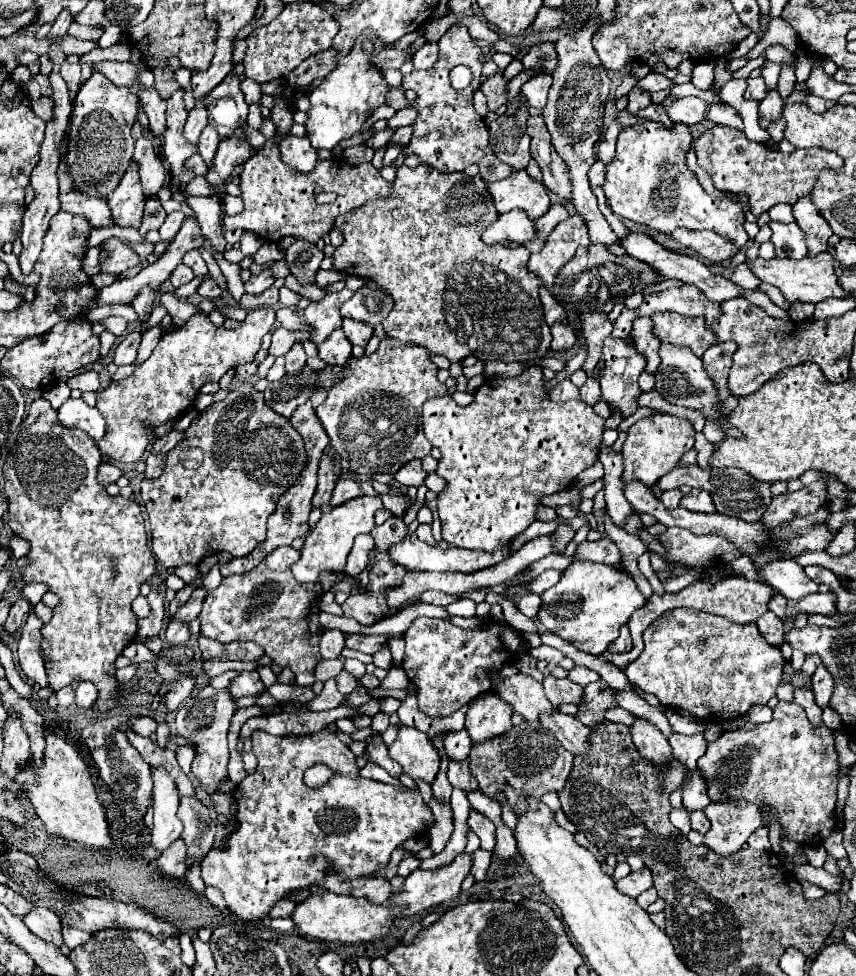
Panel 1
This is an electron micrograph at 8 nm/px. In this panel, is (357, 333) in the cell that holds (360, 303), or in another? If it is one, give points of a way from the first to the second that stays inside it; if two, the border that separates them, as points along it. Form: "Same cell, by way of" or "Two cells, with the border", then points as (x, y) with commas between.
Two cells, with the border (342, 318), (359, 320), (359, 322), (370, 324), (374, 327)

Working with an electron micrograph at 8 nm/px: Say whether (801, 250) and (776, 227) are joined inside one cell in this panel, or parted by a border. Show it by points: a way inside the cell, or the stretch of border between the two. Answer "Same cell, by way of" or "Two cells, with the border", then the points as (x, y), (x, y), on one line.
Same cell, by way of (789, 237)

